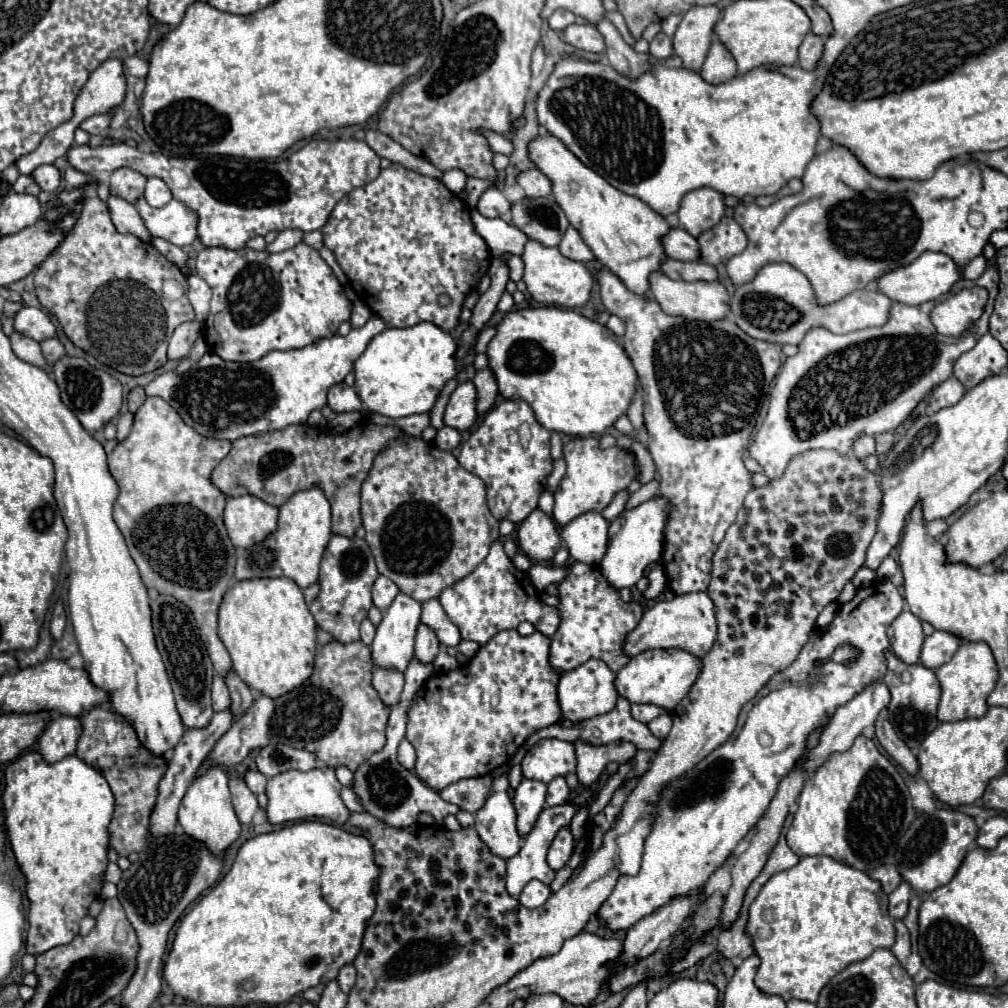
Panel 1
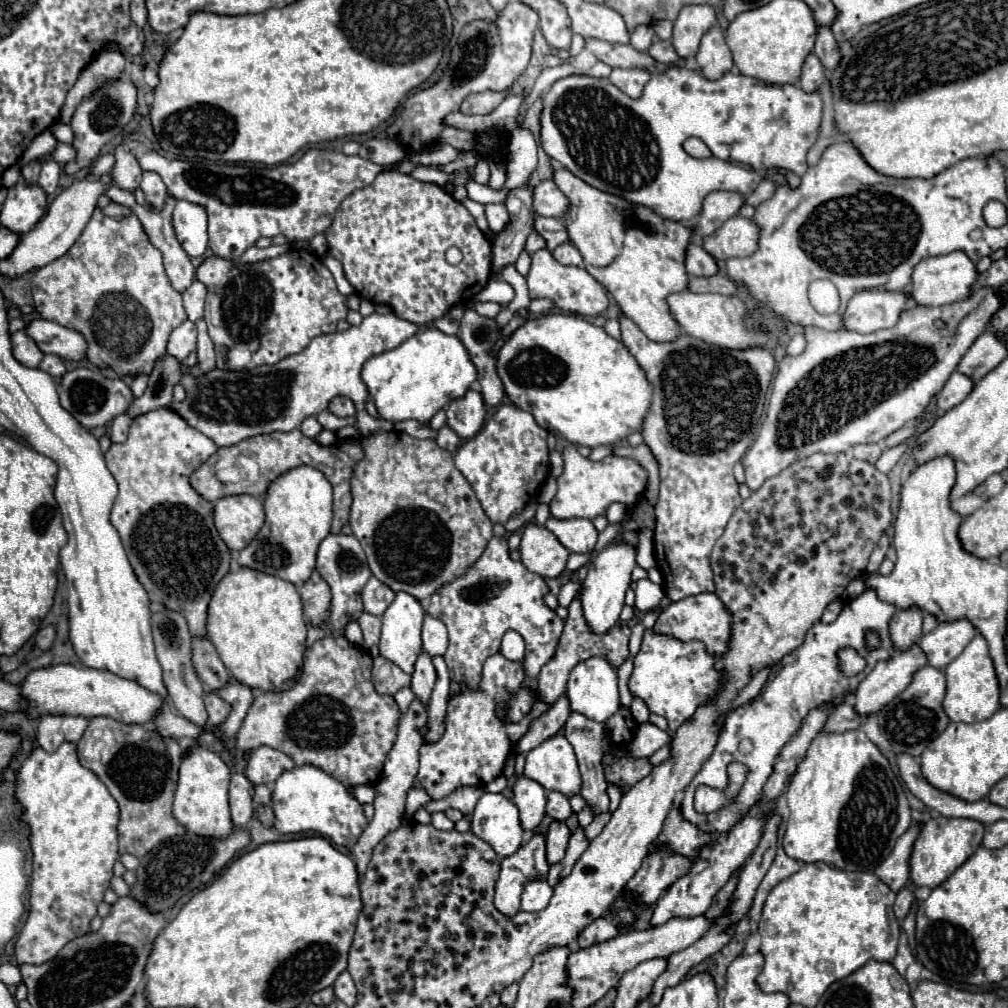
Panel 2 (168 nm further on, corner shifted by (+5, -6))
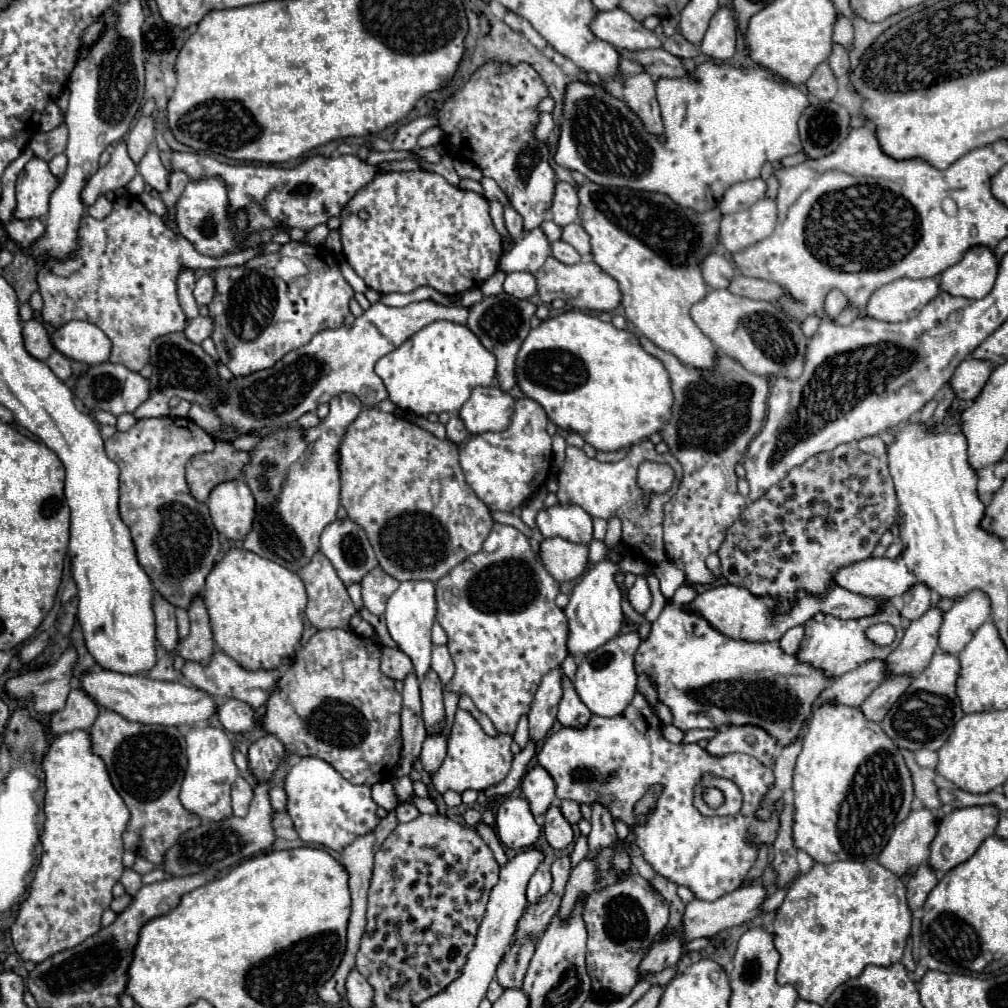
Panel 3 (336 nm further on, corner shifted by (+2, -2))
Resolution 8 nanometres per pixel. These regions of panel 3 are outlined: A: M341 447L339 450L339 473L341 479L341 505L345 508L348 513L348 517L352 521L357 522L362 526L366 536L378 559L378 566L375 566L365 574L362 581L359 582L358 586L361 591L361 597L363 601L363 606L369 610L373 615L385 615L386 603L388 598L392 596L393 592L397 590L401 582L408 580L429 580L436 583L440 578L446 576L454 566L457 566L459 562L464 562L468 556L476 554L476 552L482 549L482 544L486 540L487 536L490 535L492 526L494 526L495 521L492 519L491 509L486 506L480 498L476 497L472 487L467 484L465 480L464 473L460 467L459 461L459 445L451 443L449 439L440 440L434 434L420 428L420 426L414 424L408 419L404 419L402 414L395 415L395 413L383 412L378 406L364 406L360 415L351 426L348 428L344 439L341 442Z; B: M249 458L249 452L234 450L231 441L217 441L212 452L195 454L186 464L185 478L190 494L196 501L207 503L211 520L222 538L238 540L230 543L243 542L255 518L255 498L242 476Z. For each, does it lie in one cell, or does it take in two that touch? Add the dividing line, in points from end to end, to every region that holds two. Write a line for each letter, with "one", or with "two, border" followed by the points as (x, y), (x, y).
A: two, border (379, 564), (385, 572), (400, 582)
B: two, border (242, 476), (221, 481), (211, 491), (207, 502)

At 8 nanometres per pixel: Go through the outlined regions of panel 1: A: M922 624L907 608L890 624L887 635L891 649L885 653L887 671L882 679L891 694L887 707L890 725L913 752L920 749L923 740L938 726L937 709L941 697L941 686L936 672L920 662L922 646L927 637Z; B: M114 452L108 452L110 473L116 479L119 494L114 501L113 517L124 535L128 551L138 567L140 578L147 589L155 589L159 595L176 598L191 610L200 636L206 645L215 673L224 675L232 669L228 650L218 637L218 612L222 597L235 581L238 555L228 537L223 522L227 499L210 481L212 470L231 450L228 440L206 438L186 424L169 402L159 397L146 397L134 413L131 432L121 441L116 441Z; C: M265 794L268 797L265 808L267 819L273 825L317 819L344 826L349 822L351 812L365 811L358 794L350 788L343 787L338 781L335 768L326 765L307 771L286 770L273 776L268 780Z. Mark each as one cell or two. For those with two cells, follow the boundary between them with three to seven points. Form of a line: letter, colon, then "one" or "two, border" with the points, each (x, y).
A: two, border (890, 649), (896, 656), (907, 663), (919, 662)
B: one
C: two, border (342, 786), (340, 789), (341, 800), (351, 811)

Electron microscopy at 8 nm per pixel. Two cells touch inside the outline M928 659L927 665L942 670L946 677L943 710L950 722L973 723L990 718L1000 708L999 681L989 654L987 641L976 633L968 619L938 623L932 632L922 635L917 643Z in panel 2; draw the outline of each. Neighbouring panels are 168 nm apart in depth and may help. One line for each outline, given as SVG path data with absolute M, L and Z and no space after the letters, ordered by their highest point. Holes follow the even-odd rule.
M968 619L938 623L932 632L922 635L917 643L928 659L927 665L944 670L971 642L976 629Z
M976 633L963 652L942 671L946 677L946 691L942 705L950 722L980 722L990 718L994 712L1002 708L999 703L999 681L987 641L981 634Z

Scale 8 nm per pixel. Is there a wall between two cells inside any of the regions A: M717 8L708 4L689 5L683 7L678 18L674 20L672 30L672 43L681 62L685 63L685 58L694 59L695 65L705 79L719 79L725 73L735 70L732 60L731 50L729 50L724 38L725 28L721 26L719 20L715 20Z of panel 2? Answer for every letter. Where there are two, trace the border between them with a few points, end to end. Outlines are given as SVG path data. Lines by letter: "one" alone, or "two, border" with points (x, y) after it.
A: two, border (719, 24), (715, 24), (702, 36), (694, 59)

